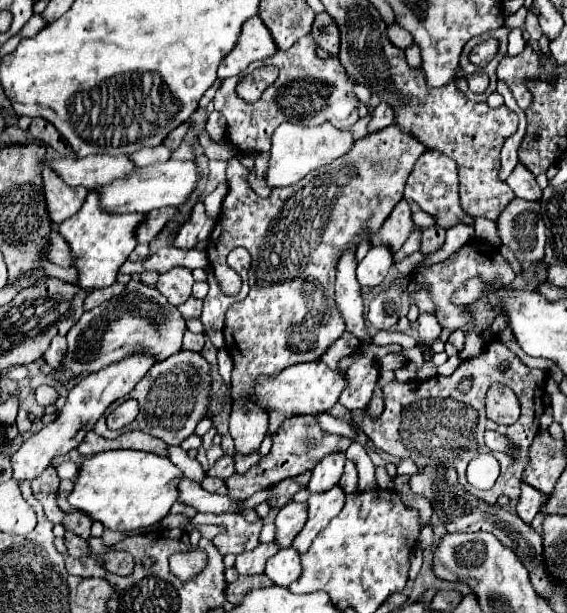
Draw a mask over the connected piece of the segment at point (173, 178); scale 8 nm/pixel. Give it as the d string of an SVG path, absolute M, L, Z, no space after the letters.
M167 161L163 165L151 165L151 167L137 167L135 173L127 181L117 181L115 185L107 185L103 189L97 189L101 193L101 205L107 213L149 213L159 207L175 205L181 207L189 195L199 185L199 171L195 161Z

